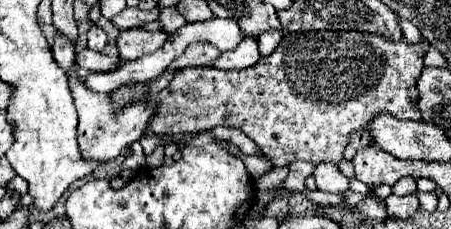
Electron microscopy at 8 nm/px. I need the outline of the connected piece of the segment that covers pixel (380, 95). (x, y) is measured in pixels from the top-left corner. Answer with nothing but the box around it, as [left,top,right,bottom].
[110,31,426,167]

